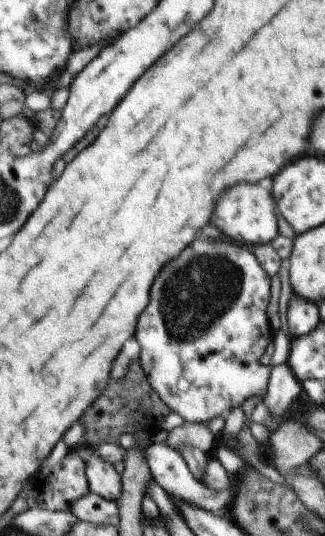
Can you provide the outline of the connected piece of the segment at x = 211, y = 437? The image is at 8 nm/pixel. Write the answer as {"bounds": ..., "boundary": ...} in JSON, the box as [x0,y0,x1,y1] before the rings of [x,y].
{"bounds":[164,420,217,455],"boundary":[[[184,420],[180,426],[168,433],[164,444],[170,445],[180,453],[186,445],[192,445],[209,455],[216,447],[214,441],[217,441],[217,436],[210,431],[207,423],[190,423],[190,421]]]}

